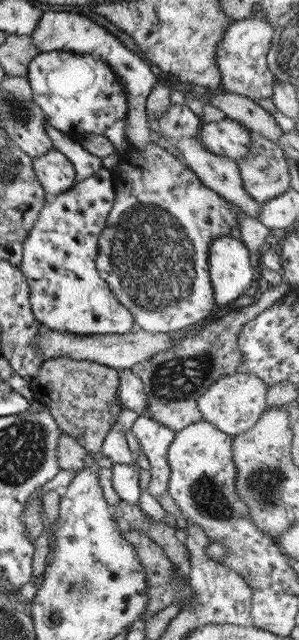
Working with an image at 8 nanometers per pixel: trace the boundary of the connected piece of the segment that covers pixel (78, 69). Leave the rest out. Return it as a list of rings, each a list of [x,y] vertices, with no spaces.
[[[64,51],[39,52],[26,69],[33,103],[41,108],[47,126],[70,137],[103,135],[105,128],[127,114],[126,95],[111,68],[89,54]]]

